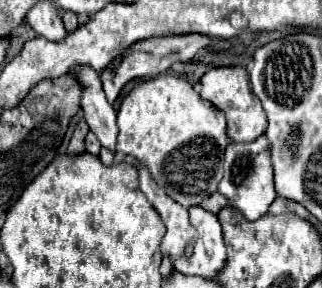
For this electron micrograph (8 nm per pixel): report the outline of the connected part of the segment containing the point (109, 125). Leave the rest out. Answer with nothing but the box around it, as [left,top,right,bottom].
[73,65,117,153]

